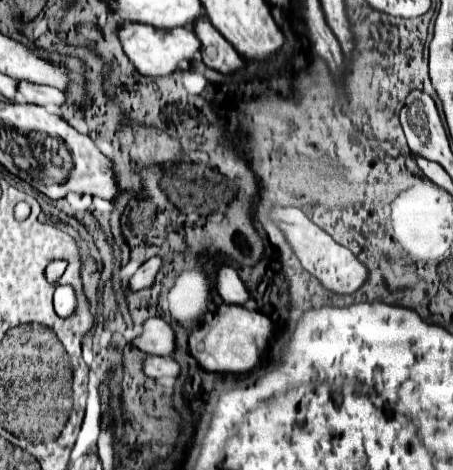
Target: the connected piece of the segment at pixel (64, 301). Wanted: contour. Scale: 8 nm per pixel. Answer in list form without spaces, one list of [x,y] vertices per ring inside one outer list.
[[[58,285],[54,291],[53,305],[60,317],[72,315],[72,311],[76,309],[74,289],[70,285]]]

